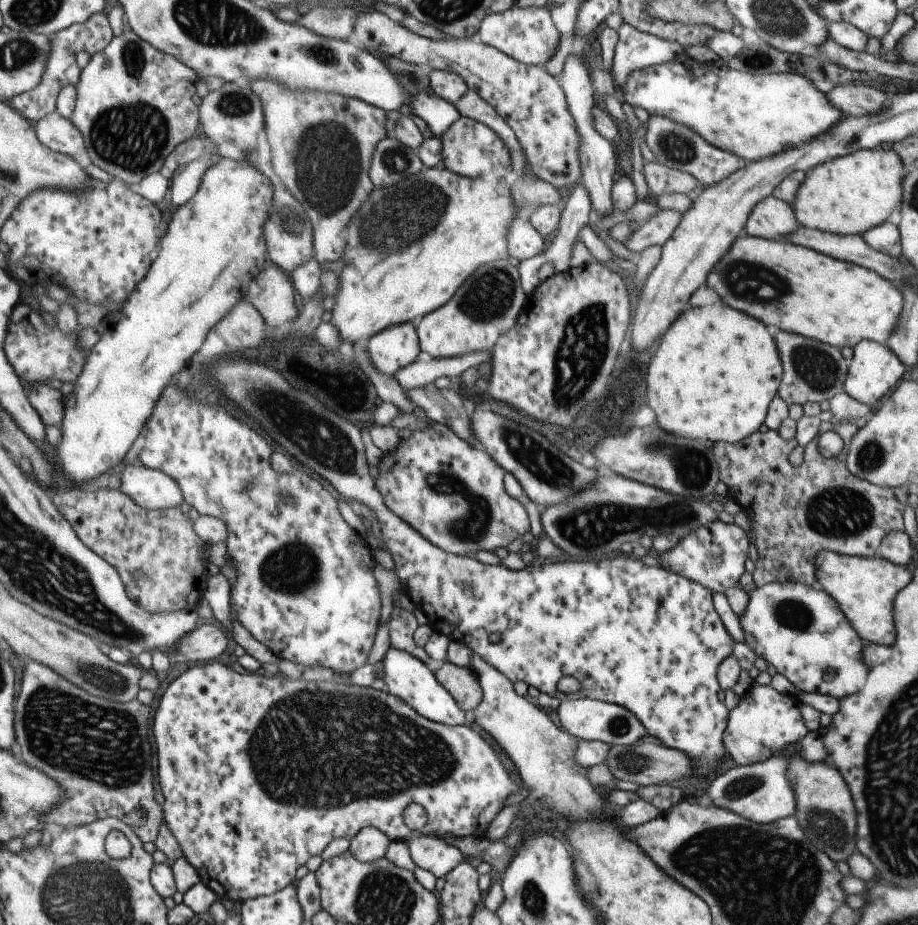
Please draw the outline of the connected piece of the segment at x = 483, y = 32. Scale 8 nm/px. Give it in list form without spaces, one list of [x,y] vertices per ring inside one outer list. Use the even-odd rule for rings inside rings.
[[[515,5],[508,12],[488,14],[482,20],[476,37],[486,46],[500,50],[516,62],[539,67],[544,66],[560,46],[560,32],[548,7],[520,8]]]

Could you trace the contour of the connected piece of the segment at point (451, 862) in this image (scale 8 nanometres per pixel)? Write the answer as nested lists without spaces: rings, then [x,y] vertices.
[[[415,833],[407,845],[412,862],[420,868],[426,868],[436,878],[444,878],[464,860],[468,860],[474,867],[484,861],[482,856],[472,857],[462,854],[458,848],[450,846],[448,842],[436,838],[434,835]]]

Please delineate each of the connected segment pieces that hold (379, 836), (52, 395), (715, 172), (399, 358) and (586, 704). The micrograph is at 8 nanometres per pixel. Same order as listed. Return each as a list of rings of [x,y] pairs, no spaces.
[[[366,826],[358,830],[358,834],[351,838],[346,847],[356,860],[372,862],[385,857],[384,854],[390,842],[391,838],[388,838],[385,832],[380,832],[378,828],[372,826]]]
[[[43,383],[31,384],[27,388],[27,397],[32,408],[44,424],[60,427],[64,418],[64,395]]]
[[[649,114],[648,122],[644,126],[647,129],[644,140],[652,152],[652,160],[666,168],[691,174],[704,186],[718,184],[721,180],[728,178],[730,174],[738,172],[746,166],[743,158],[710,144],[694,130],[690,130],[684,124],[678,124],[670,118]]]
[[[412,323],[396,324],[369,338],[368,355],[380,374],[396,376],[404,366],[422,356],[419,338]]]
[[[574,696],[561,702],[557,708],[562,726],[571,734],[585,741],[600,741],[609,745],[630,746],[641,741],[647,731],[644,725],[627,708],[616,703],[602,702],[590,697]]]

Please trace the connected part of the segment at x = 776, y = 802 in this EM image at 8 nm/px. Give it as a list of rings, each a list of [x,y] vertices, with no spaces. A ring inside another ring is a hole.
[[[776,754],[759,763],[730,768],[719,773],[711,782],[703,786],[702,792],[708,795],[718,808],[736,812],[754,822],[776,822],[780,818],[794,817],[796,812],[796,794],[792,784],[788,784],[788,766],[790,754]]]

